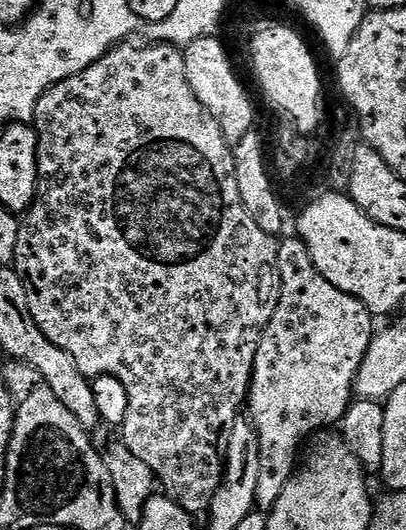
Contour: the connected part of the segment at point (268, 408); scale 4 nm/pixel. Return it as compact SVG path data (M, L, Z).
M291 235L287 241L283 240L279 244L278 266L280 267L280 283L282 284L280 287L280 303L276 303L276 315L272 315L272 319L260 339L260 347L256 351L256 363L250 380L250 395L248 398L248 413L250 409L251 415L249 414L249 416L252 418L254 430L258 433L258 446L262 452L264 472L260 475L260 483L256 487L257 508L262 511L273 509L276 499L280 499L284 487L296 472L296 466L300 461L300 450L307 444L308 439L313 438L315 433L329 430L341 422L343 415L346 414L347 407L350 406L351 401L355 400L354 380L360 371L360 363L364 363L364 355L368 351L370 342L376 336L376 328L374 329L375 318L364 307L364 303L360 303L360 299L348 295L344 291L340 291L340 287L332 287L332 283L328 283L328 279L324 279L324 275L320 275L320 271L312 263L308 247L297 236Z

